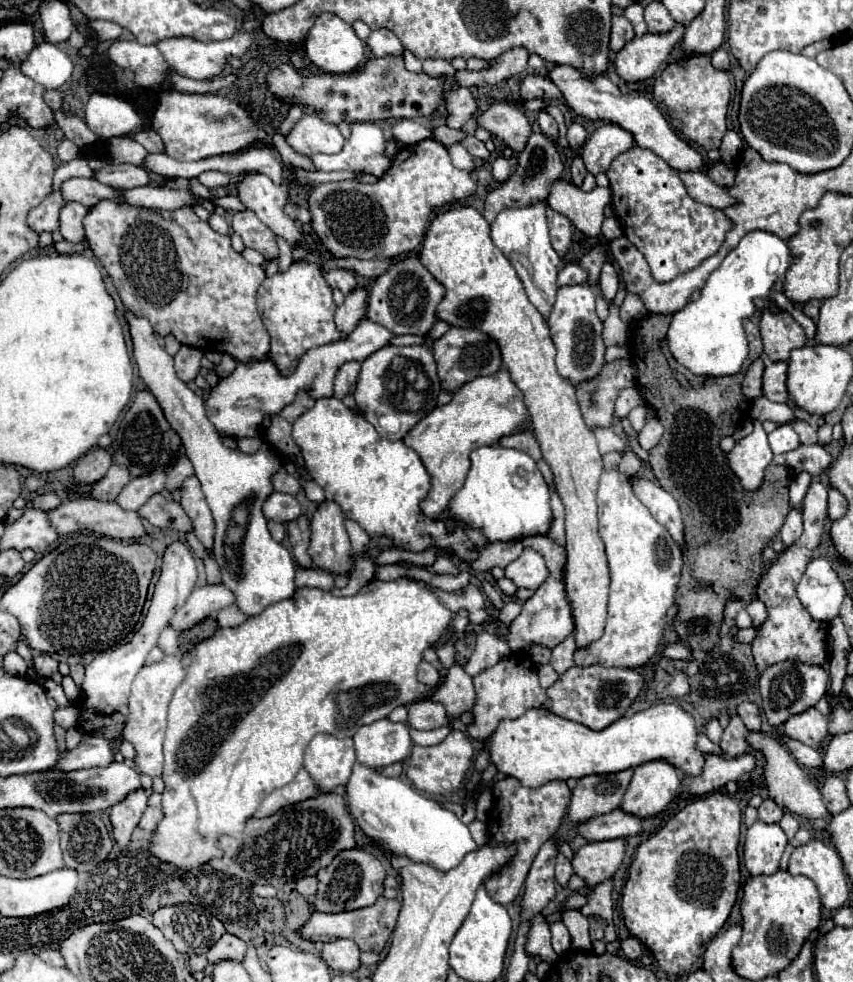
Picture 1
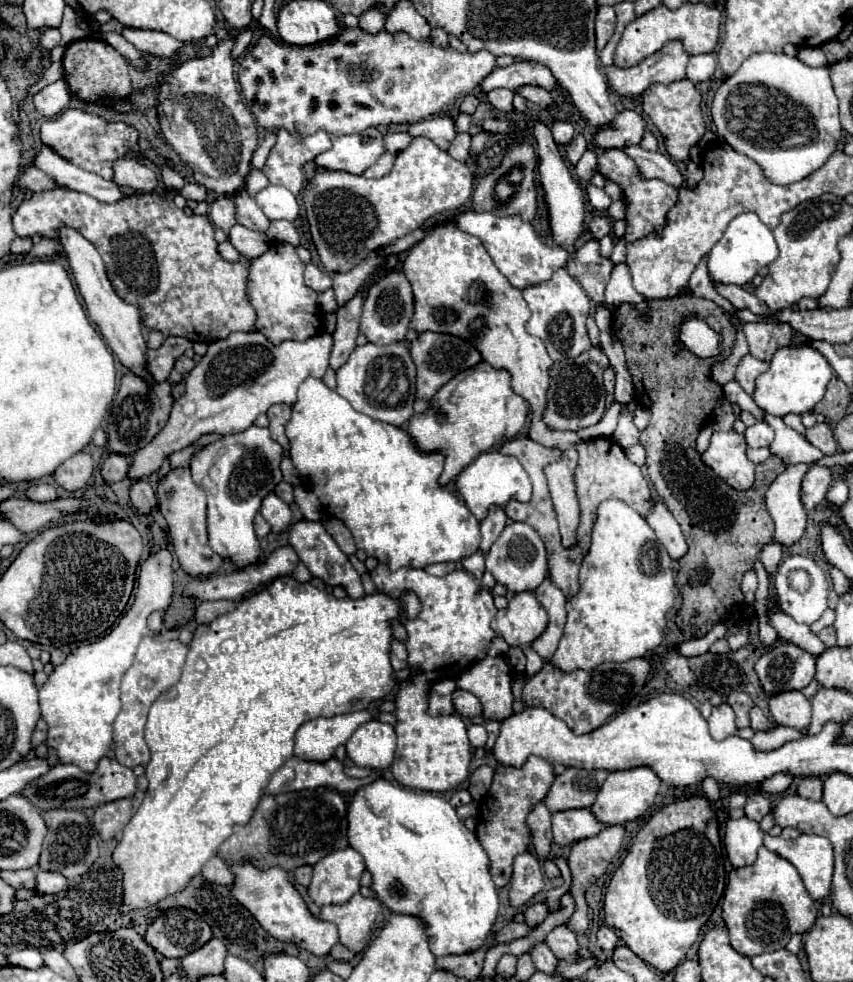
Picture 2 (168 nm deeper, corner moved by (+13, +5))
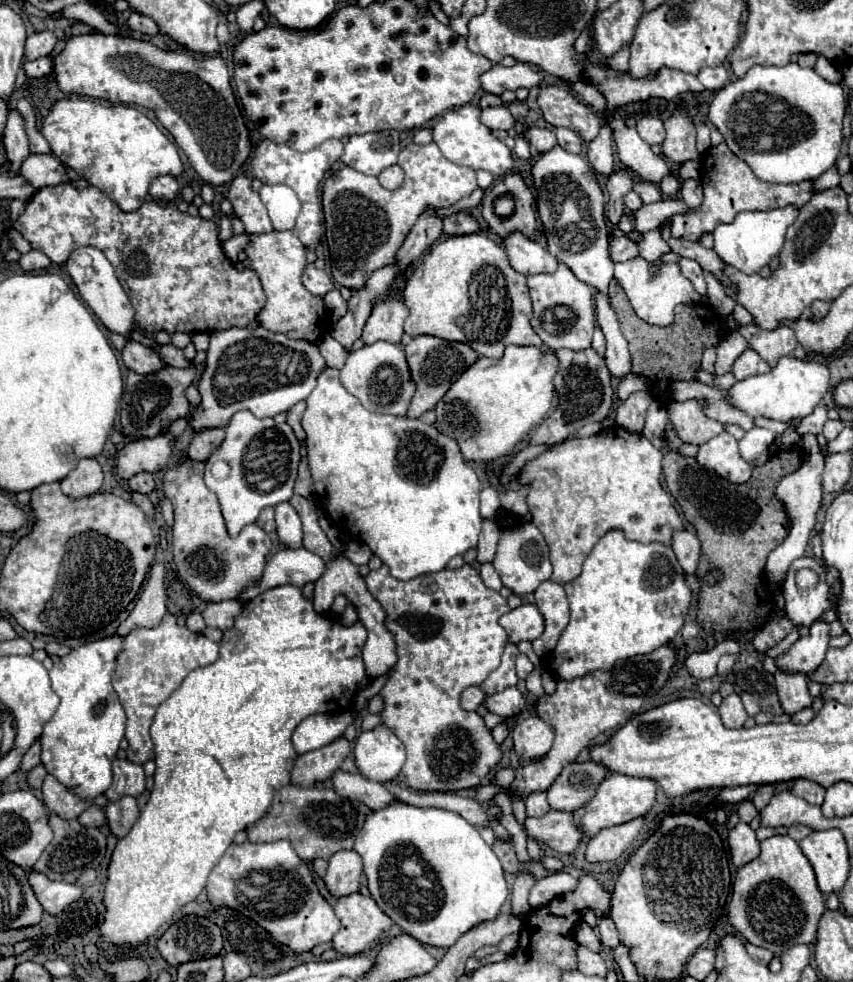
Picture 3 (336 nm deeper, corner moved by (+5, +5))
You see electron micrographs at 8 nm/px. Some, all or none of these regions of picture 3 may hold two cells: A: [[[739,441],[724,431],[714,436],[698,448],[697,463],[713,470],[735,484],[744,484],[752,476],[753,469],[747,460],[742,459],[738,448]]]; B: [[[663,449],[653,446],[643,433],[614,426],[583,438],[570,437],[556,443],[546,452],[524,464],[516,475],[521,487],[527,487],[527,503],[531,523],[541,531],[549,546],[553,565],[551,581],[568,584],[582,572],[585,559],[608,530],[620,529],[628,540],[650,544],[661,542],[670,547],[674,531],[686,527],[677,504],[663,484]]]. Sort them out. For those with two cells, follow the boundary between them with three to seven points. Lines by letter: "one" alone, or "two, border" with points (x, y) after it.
A: one
B: one

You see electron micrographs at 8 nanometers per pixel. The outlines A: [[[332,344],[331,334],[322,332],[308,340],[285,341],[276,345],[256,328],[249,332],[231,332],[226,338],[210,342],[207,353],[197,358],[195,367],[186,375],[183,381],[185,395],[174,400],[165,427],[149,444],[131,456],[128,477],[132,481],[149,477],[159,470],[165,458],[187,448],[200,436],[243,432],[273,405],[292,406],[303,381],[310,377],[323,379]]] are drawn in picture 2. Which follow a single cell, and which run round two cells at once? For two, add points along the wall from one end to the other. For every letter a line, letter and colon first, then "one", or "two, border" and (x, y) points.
A: one

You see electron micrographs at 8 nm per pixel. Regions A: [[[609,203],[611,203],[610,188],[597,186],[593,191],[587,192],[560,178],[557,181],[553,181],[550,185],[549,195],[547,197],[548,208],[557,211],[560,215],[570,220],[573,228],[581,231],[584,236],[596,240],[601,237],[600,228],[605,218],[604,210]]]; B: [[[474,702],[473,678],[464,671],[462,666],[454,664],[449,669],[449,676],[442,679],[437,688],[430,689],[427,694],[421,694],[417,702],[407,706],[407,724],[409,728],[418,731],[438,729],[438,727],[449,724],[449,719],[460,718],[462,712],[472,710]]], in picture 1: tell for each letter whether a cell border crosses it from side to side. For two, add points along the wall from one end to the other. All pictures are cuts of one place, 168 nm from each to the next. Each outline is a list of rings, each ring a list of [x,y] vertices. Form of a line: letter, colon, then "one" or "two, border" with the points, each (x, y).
A: one
B: two, border (417, 702), (419, 700), (437, 702), (442, 706), (449, 718)

